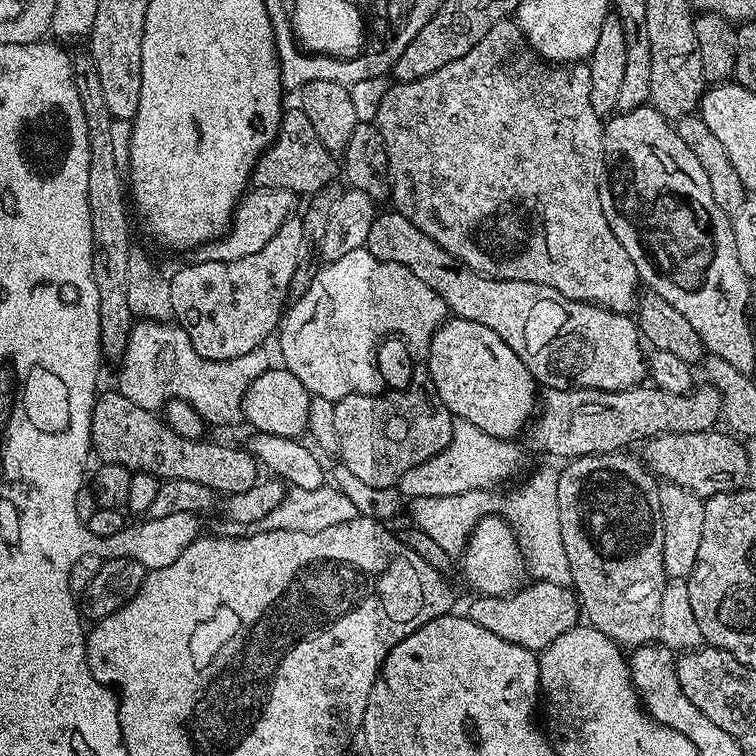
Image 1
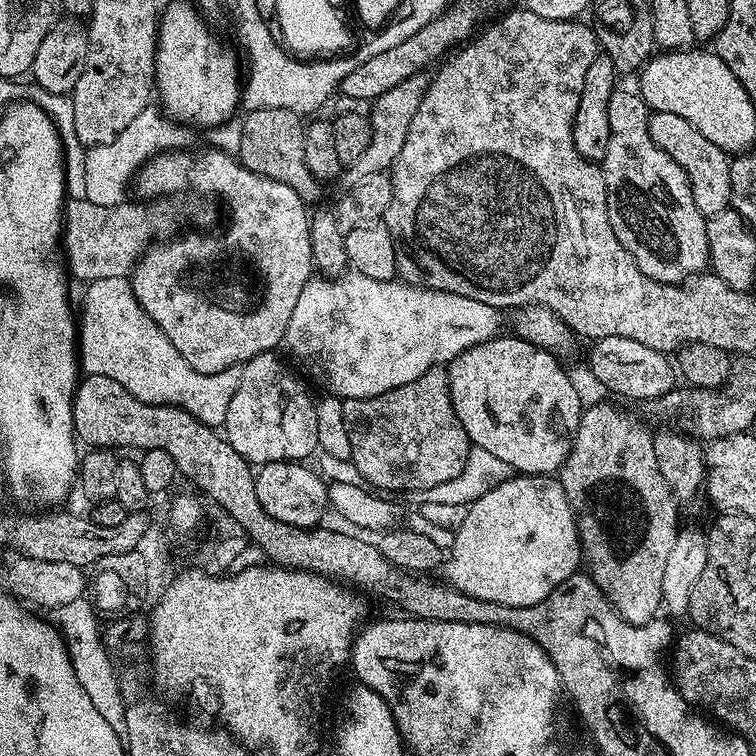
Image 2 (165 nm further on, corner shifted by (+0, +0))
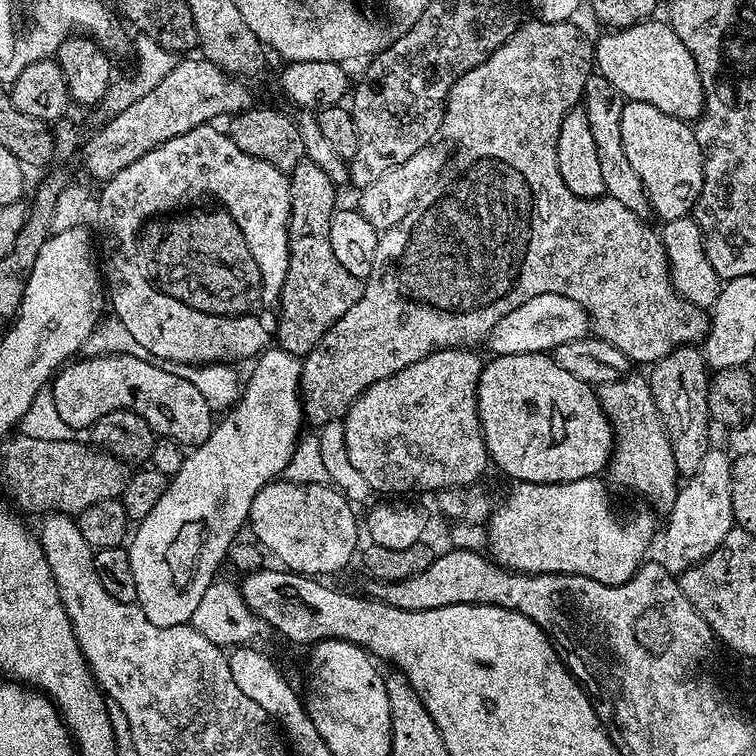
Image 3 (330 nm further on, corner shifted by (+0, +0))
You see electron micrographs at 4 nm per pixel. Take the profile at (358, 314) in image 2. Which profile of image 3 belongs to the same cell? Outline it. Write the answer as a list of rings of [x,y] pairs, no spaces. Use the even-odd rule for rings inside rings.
[[[538,294],[538,298],[530,298],[530,302],[522,302],[518,310],[510,310],[502,322],[494,326],[494,330],[488,333],[486,345],[488,344],[489,353],[492,356],[505,356],[506,354],[526,354],[527,352],[547,352],[551,353],[552,349],[562,346],[562,342],[574,342],[581,340],[583,336],[589,335],[590,325],[586,310],[578,306],[570,298],[562,294]]]

